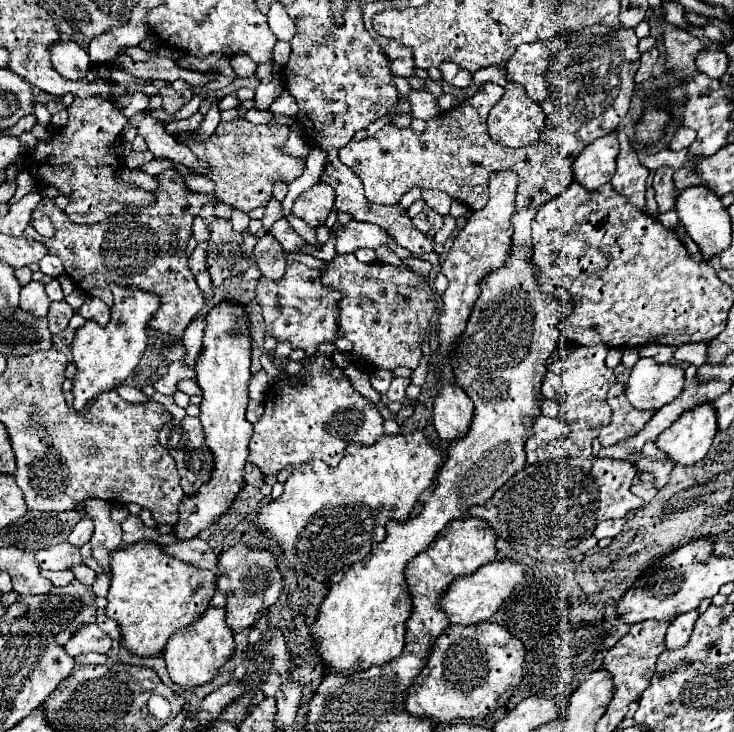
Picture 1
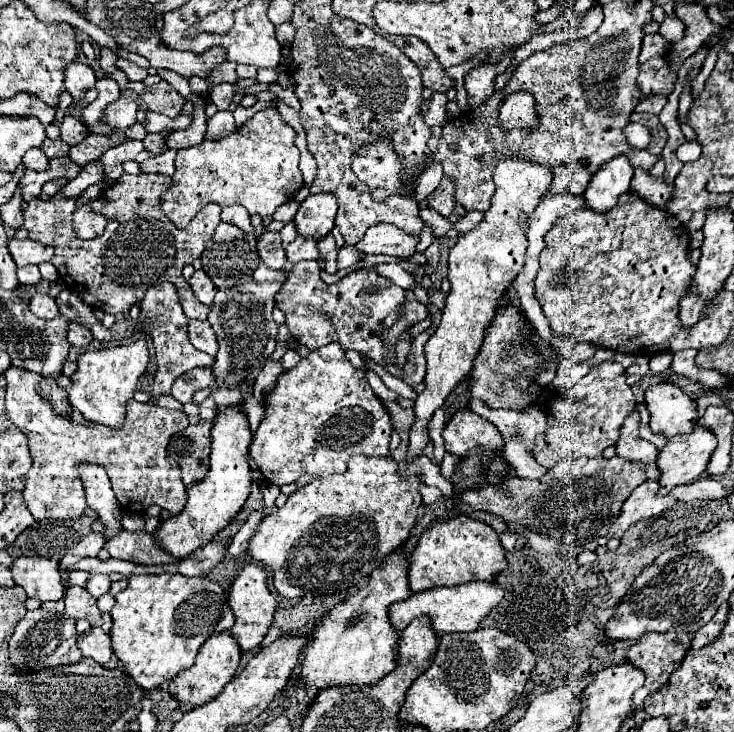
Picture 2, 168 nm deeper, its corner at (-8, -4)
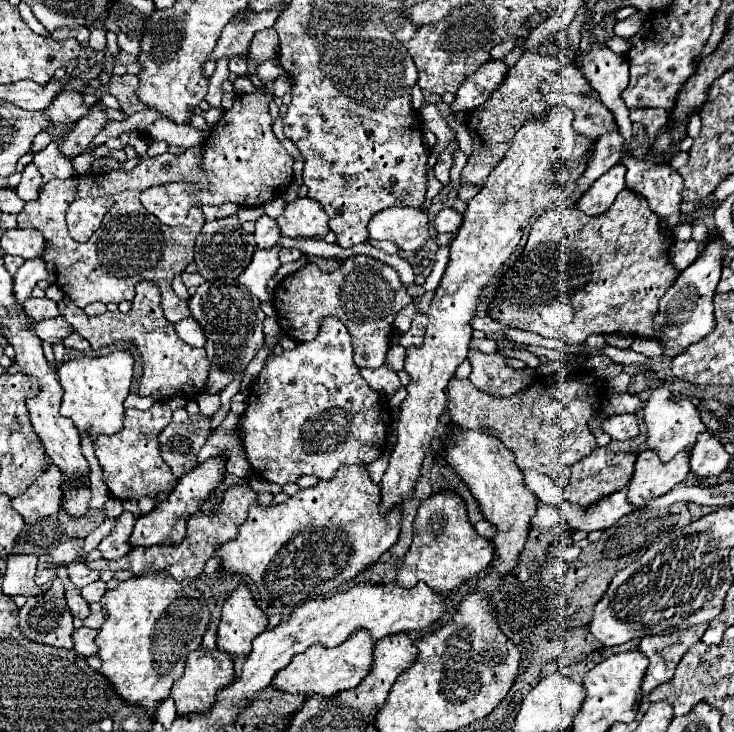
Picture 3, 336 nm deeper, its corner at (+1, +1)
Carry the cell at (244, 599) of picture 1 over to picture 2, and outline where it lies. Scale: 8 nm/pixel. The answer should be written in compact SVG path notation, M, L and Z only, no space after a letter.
M244 565L242 571L238 573L236 581L230 587L230 599L228 599L232 611L234 611L234 627L230 629L230 635L238 641L242 651L252 651L256 649L262 639L268 633L268 627L272 623L272 615L276 611L276 599L266 587L266 571L256 565Z

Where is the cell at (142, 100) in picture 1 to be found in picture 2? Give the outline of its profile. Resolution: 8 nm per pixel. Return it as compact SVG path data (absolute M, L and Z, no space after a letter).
M120 97L104 109L102 121L114 129L128 129L136 123L136 111L138 111L138 105L132 99Z

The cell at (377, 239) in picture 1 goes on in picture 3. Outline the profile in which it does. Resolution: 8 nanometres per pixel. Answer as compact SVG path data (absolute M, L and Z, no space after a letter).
M387 208L375 214L369 224L369 238L389 240L407 252L419 250L427 236L427 212L419 208Z

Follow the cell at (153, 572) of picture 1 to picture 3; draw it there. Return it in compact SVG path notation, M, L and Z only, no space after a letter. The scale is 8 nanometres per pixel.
M155 572L151 576L133 576L125 582L119 582L117 588L105 592L101 604L105 622L97 636L97 656L103 660L99 672L111 680L123 700L141 704L147 710L155 712L155 706L169 696L173 682L183 674L187 654L201 646L209 624L207 600L193 584L175 582L175 578L171 578L167 572Z

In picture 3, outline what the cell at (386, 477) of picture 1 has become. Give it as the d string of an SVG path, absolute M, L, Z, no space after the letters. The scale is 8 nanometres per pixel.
M353 464L353 466L343 466L339 468L339 472L335 474L335 478L331 480L319 480L315 486L311 488L305 488L305 490L299 490L297 494L293 494L287 502L283 504L275 504L275 506L251 506L249 508L249 516L247 520L243 522L243 526L239 528L239 534L235 540L223 544L215 554L221 558L221 566L229 572L241 572L241 574L247 574L257 590L259 590L259 598L265 600L265 602L281 602L281 604L299 604L299 602L305 602L305 600L311 600L313 596L325 596L329 592L335 592L341 584L345 584L347 580L355 578L361 570L365 570L367 566L375 564L383 552L387 552L399 538L399 532L401 532L401 506L395 506L391 508L387 514L381 514L379 512L379 502L381 502L381 486L375 484L367 472L367 468L363 464Z

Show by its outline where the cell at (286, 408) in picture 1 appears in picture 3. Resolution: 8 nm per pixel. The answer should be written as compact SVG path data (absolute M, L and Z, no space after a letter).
M327 318L323 320L321 324L321 330L319 330L319 336L311 342L301 342L297 344L297 348L289 350L289 352L283 352L281 356L273 356L273 360L269 360L265 364L265 368L261 370L259 378L253 382L251 390L249 390L249 398L247 398L247 410L241 418L241 438L243 438L243 450L245 450L245 456L253 468L253 472L263 478L263 480L269 480L269 482L275 482L279 486L287 484L287 482L295 482L299 476L303 474L313 474L317 478L323 478L323 480L329 480L335 476L335 472L345 466L345 464L371 464L373 460L377 460L381 454L383 454L383 448L385 448L385 438L387 438L387 426L392 421L390 415L390 408L388 400L377 392L373 392L367 382L363 380L363 376L359 374L359 368L355 366L353 362L353 346L351 346L351 336L347 332L347 328L337 320L337 318Z

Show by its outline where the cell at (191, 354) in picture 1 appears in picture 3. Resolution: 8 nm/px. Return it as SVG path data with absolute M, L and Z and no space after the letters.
M183 272L181 278L183 278L183 284L187 286L187 292L189 292L191 296L193 296L193 294L197 292L197 288L205 282L205 278L199 276L199 274L187 274L187 272Z

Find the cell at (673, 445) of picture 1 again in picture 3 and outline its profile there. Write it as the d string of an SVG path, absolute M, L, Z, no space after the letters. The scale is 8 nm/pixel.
M645 450L637 456L635 472L629 482L627 500L637 506L649 504L651 498L663 496L673 486L683 482L689 474L689 454L691 452L679 452L675 460L669 460L663 464L661 460L655 460L651 456L651 450Z

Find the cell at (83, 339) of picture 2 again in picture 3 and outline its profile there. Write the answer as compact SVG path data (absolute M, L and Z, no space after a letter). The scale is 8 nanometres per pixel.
M71 332L71 334L63 340L63 344L65 344L65 346L69 346L69 348L75 348L75 350L81 350L81 352L85 352L85 354L89 354L89 352L91 352L89 342L87 342L81 334L77 334L77 332Z

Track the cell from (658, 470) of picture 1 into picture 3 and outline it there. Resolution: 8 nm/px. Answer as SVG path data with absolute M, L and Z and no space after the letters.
M619 414L619 416L609 416L603 426L601 426L613 440L631 440L639 434L639 424L637 416L633 414Z

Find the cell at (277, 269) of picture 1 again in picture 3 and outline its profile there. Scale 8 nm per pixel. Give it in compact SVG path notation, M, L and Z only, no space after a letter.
M263 214L257 220L257 226L255 226L255 242L257 242L257 248L259 250L273 248L279 238L281 238L281 232L279 232L277 222L273 218L269 218L269 216Z

